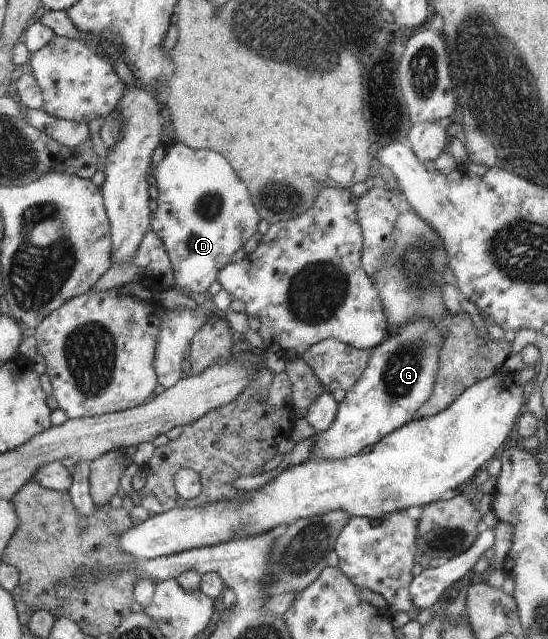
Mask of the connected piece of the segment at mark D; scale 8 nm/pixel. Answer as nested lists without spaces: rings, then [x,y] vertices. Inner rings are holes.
[[[180,142],[164,145],[165,157],[159,163],[153,163],[149,174],[154,175],[159,196],[156,199],[158,211],[150,222],[151,230],[162,240],[168,254],[174,283],[179,291],[191,291],[199,295],[208,294],[211,285],[216,281],[217,273],[224,266],[233,262],[233,255],[258,231],[259,213],[251,203],[251,193],[237,179],[231,165],[213,151],[193,150]]]

